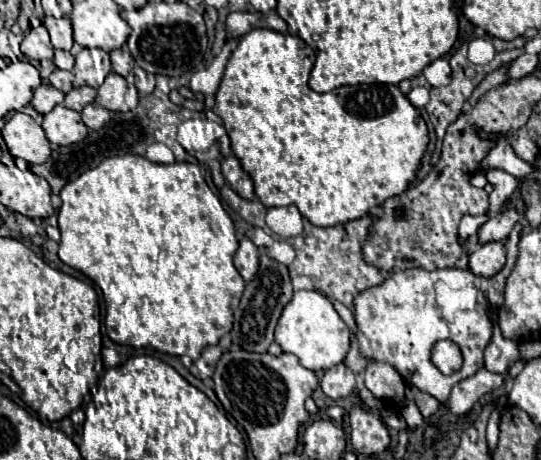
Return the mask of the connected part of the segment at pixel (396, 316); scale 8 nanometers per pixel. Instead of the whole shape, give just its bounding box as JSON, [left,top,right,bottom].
[353,268,493,402]

